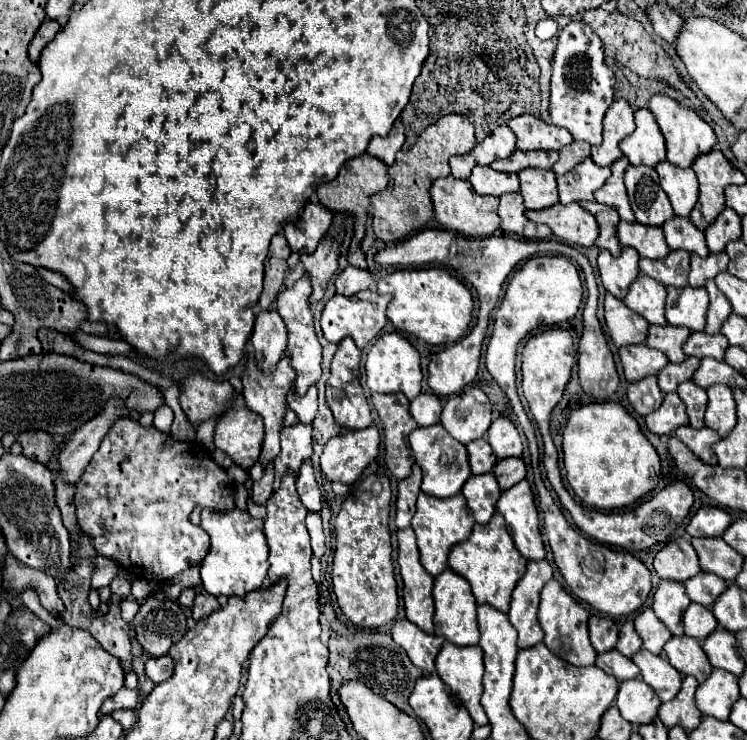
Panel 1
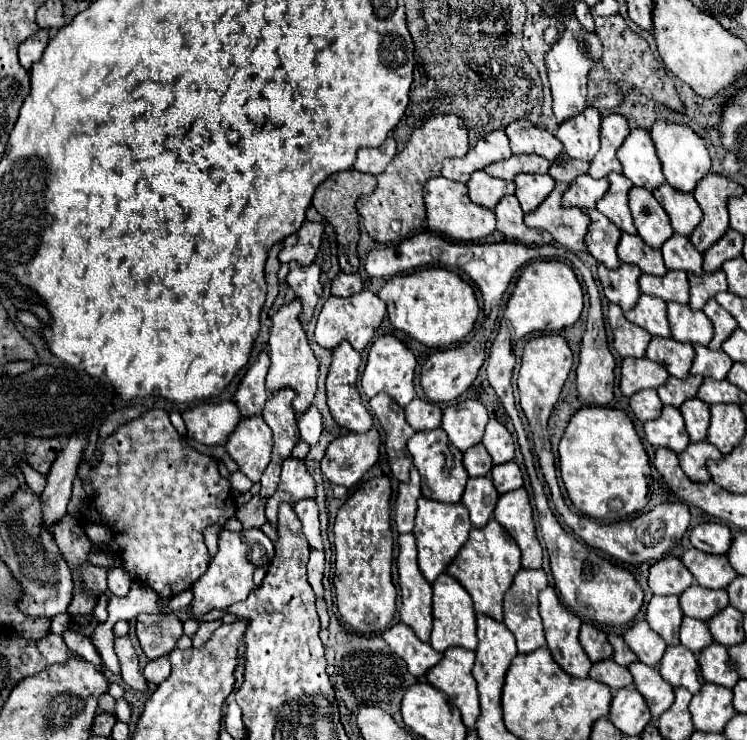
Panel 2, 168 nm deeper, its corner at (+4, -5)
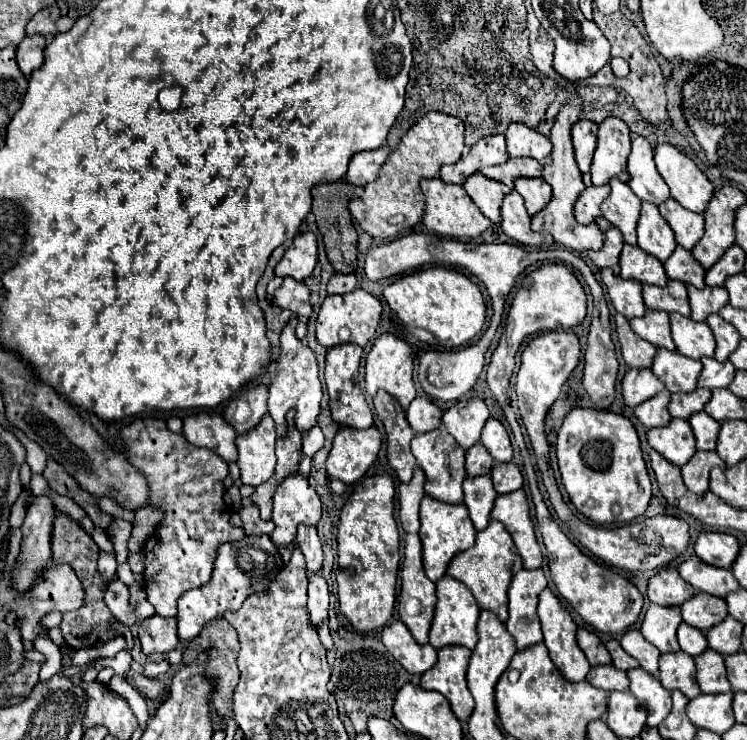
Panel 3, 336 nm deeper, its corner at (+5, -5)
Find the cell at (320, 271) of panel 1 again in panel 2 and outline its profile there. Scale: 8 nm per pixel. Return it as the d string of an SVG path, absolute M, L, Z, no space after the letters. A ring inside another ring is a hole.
M290 263L290 273L286 277L286 283L292 287L294 295L302 301L300 321L302 321L304 327L312 319L314 307L316 307L316 303L322 295L320 275L322 275L322 269L320 269L318 263L310 263L308 267L298 265L298 263Z

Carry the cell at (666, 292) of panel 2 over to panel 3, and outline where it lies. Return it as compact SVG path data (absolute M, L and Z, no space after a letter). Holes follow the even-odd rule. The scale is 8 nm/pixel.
M669 281L665 287L643 285L643 299L645 299L647 309L653 309L653 311L681 313L683 317L689 317L691 313L685 283Z

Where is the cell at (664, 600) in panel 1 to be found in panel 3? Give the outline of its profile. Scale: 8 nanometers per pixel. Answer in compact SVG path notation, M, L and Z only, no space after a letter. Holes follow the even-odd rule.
M651 603L641 623L641 635L661 653L675 653L679 651L677 643L679 623L681 623L679 607L659 607Z

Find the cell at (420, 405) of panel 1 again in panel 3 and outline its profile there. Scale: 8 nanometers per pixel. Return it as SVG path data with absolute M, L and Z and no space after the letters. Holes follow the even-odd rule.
M415 397L407 409L407 421L415 433L427 433L441 425L443 411L427 397Z

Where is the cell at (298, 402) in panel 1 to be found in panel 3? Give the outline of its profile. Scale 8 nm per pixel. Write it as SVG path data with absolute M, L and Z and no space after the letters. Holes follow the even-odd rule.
M313 427L303 435L303 453L307 457L313 457L323 447L323 433L319 427Z

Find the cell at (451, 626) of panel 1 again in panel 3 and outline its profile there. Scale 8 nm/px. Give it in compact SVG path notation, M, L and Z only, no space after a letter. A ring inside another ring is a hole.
M445 575L443 579L437 581L437 607L435 607L435 617L433 625L429 631L429 643L435 649L441 649L445 645L463 645L467 649L475 649L477 645L477 619L479 619L479 607L471 591L459 583L457 579Z

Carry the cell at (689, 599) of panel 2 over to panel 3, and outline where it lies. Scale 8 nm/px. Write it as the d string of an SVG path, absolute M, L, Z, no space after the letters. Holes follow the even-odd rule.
M695 593L691 601L681 605L683 621L699 631L707 631L709 627L721 623L727 617L727 603L719 597Z

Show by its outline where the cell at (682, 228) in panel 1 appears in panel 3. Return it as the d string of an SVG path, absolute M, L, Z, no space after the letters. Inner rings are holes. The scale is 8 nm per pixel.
M677 247L673 255L663 263L663 267L669 279L675 279L687 285L695 285L699 289L705 287L705 269L695 261L691 251L683 247Z

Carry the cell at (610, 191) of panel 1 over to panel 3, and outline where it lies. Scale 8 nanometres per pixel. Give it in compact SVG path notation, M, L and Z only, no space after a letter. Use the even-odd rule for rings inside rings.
M617 177L611 179L609 185L611 185L611 193L601 205L603 217L623 233L625 243L637 245L635 227L641 213L641 199L631 191L627 183L619 181Z

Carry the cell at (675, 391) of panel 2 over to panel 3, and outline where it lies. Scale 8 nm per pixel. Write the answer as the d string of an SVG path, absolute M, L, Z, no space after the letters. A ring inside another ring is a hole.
M695 389L693 393L679 393L679 395L671 395L671 403L669 403L669 411L673 417L677 419L689 419L691 415L703 411L703 407L709 403L711 399L711 391L707 389Z

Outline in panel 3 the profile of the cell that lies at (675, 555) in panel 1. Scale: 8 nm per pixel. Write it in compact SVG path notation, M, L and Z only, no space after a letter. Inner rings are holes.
M665 567L649 579L647 597L655 605L679 607L685 601L689 601L693 595L695 595L695 589L691 589L691 585L687 585L677 573L677 569L673 567Z

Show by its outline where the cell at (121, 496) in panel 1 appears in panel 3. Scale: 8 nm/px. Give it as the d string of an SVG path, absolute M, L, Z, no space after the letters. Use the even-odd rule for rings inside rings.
M141 417L131 425L121 429L121 437L127 443L127 459L131 465L143 471L151 489L151 505L161 505L165 511L163 523L155 529L155 533L145 543L145 591L147 601L155 607L161 617L177 617L177 599L193 589L209 583L213 573L213 563L217 557L217 549L223 543L233 543L245 537L241 527L233 527L229 523L231 513L223 501L223 479L227 477L227 463L209 449L201 449L191 445L181 433L173 433L167 429L165 421Z

